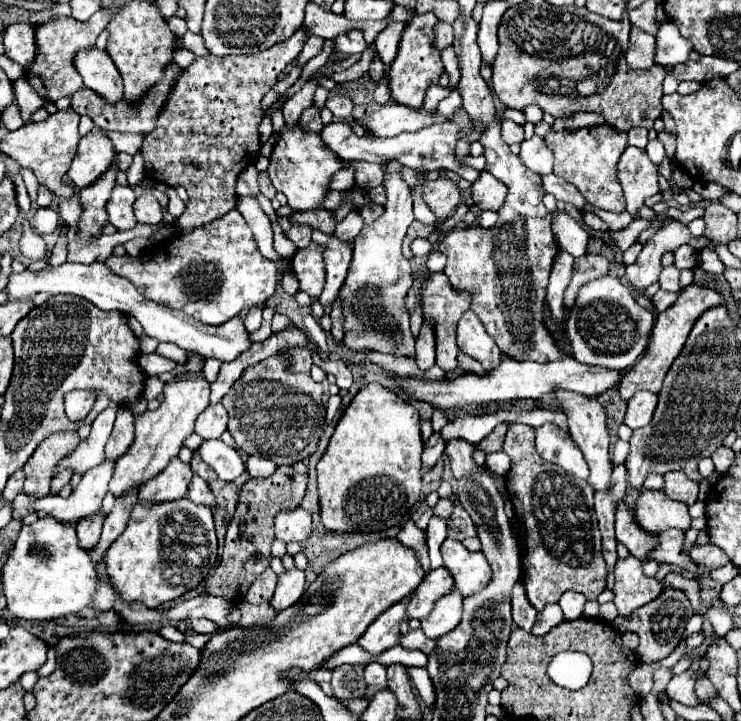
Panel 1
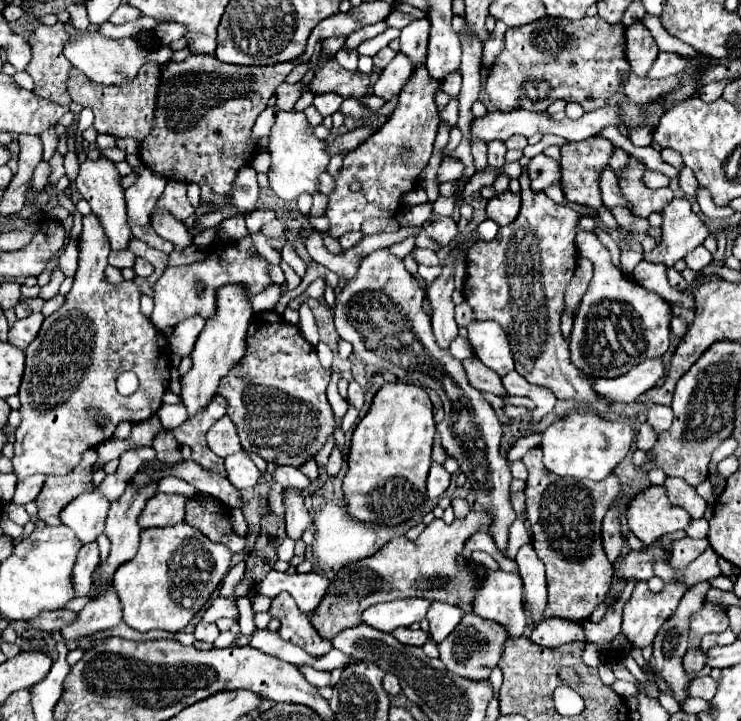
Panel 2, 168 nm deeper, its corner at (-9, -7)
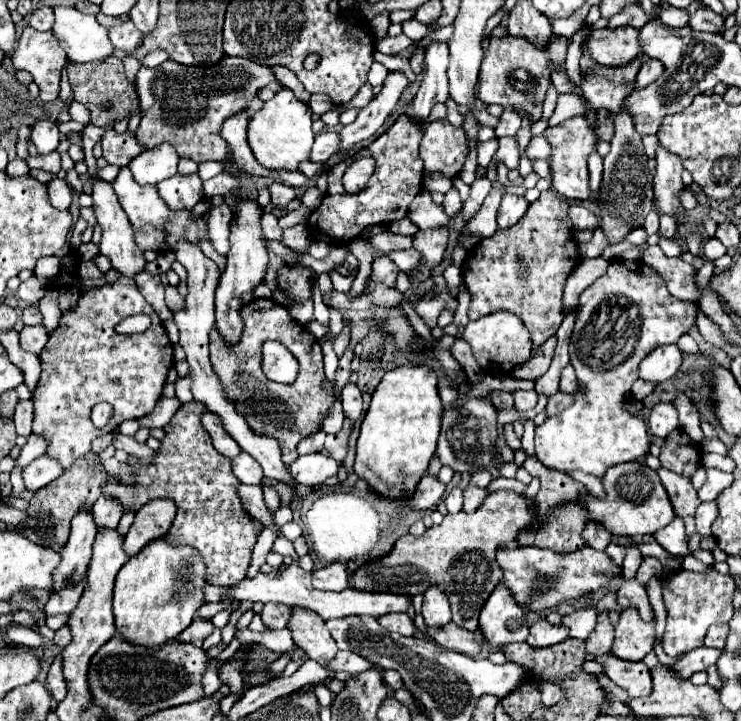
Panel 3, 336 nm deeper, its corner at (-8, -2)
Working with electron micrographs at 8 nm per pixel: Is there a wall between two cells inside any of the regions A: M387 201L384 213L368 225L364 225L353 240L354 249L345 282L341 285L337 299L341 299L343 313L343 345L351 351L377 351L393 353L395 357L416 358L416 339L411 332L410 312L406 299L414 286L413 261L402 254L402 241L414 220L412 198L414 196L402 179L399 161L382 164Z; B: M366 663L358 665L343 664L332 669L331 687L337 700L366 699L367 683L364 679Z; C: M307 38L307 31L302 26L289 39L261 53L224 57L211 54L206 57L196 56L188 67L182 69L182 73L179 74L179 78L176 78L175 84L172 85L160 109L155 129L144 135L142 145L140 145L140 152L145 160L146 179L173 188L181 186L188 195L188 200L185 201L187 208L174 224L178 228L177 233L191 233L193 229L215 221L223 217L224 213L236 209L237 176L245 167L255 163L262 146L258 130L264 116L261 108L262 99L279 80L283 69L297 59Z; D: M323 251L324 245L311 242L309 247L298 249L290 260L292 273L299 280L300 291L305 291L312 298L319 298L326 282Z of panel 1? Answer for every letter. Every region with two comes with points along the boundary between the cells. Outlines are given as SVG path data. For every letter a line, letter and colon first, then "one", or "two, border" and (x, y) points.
A: one
B: one
C: one
D: one

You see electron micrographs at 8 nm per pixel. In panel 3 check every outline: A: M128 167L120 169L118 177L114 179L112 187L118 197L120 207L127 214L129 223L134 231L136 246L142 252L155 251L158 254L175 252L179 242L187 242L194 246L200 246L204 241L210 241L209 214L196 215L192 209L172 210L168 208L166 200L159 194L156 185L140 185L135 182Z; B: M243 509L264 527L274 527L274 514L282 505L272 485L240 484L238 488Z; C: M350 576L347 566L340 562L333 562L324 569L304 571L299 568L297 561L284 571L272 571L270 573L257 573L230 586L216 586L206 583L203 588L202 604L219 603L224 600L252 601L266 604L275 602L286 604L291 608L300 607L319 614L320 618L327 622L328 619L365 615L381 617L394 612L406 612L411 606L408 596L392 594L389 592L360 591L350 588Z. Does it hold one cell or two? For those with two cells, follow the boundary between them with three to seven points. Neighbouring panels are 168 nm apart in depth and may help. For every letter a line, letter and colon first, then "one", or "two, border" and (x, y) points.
A: one
B: two, border (261, 486), (264, 503), (273, 514)
C: two, border (311, 572), (311, 582), (319, 589), (337, 591), (349, 588)

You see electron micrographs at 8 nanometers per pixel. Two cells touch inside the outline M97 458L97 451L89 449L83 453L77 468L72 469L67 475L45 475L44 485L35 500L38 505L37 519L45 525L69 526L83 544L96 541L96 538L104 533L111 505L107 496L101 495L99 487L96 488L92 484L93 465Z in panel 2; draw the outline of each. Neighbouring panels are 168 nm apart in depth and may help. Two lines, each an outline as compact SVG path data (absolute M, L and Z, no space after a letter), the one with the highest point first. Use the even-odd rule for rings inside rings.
M89 449L81 457L77 468L67 475L45 475L44 485L35 502L38 505L37 519L45 525L59 526L60 511L74 498L93 489L93 465L97 461L97 451Z
M99 487L74 498L60 511L61 524L72 528L83 544L96 541L104 533L111 501L101 495Z

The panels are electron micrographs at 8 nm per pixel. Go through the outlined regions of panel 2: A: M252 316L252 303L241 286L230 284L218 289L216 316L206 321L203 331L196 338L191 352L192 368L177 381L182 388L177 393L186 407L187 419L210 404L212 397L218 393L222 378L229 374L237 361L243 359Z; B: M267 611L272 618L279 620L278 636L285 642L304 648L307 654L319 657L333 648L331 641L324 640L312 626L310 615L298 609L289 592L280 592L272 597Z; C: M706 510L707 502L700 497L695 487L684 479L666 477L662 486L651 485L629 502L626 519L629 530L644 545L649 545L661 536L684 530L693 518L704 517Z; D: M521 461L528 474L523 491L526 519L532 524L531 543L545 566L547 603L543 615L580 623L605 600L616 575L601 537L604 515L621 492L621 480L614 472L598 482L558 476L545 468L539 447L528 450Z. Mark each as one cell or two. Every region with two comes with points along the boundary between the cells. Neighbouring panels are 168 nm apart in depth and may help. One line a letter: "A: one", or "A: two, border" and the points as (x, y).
A: one
B: one
C: two, border (663, 484), (668, 499), (672, 503), (679, 505), (693, 517)
D: one

